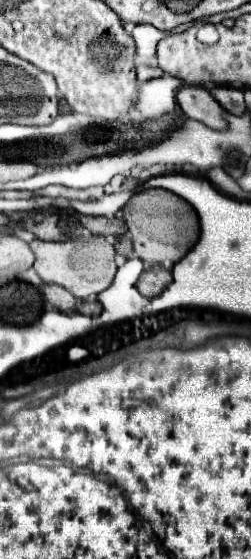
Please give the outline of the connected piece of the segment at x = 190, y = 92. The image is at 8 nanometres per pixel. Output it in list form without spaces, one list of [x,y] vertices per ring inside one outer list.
[[[184,85],[176,93],[178,105],[184,111],[186,117],[202,121],[204,125],[212,129],[224,129],[224,109],[218,105],[218,101],[210,95],[210,91],[202,85]]]

